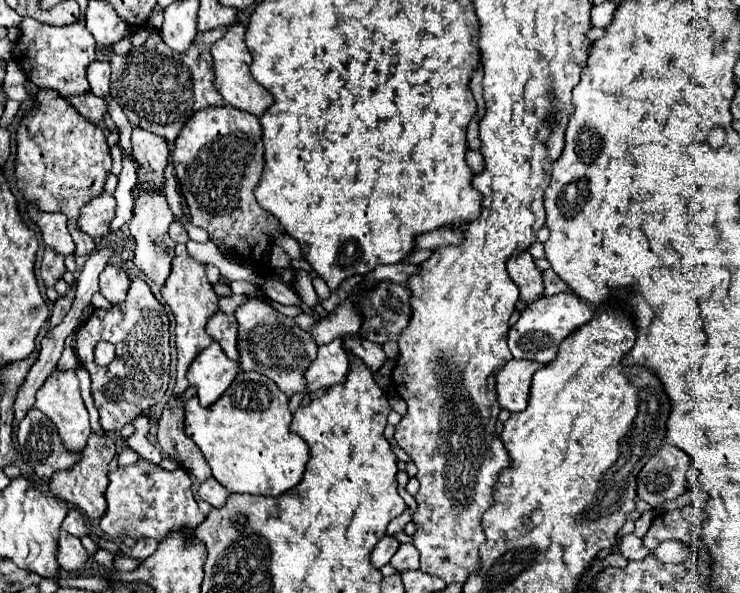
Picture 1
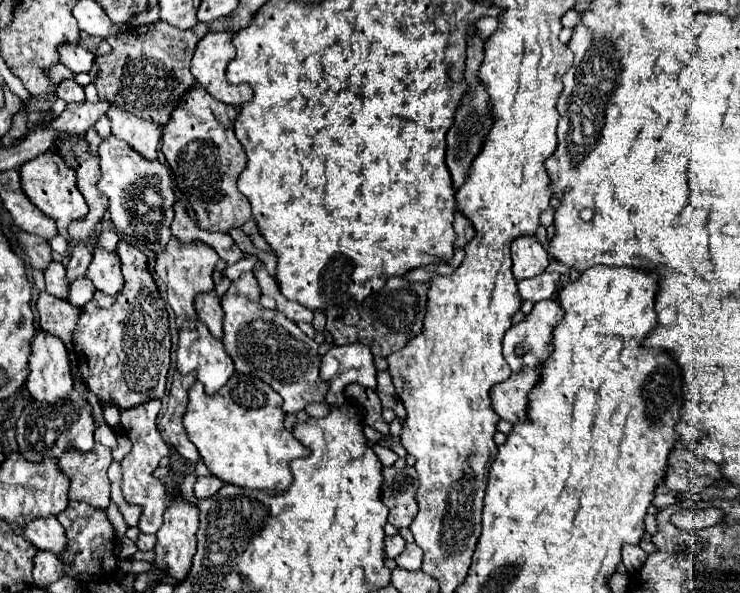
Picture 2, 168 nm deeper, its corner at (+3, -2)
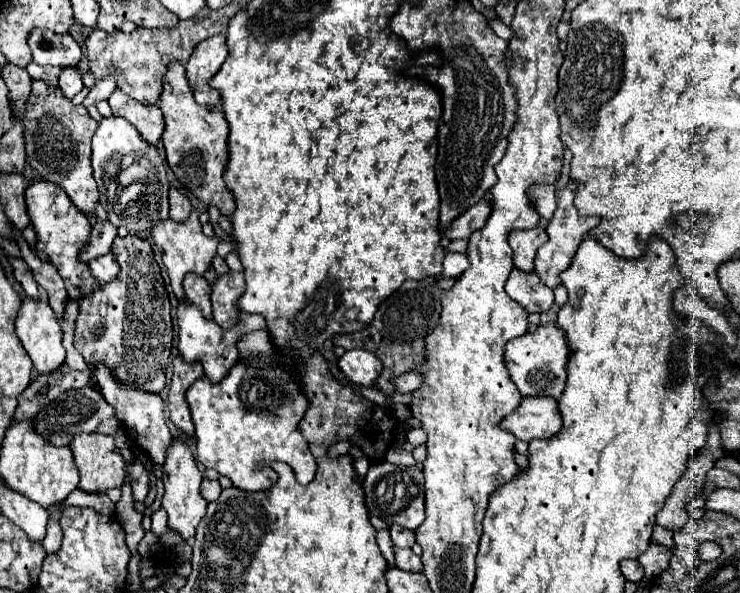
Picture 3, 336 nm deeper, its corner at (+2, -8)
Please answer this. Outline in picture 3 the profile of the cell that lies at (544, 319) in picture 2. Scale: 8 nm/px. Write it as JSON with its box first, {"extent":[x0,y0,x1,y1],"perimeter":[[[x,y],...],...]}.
{"extent":[504,324,568,398],"perimeter":[[[542,324],[534,332],[526,332],[506,344],[504,350],[504,364],[516,388],[522,396],[554,396],[558,398],[564,390],[566,380],[566,360],[568,360],[568,346],[566,336],[556,324]]]}

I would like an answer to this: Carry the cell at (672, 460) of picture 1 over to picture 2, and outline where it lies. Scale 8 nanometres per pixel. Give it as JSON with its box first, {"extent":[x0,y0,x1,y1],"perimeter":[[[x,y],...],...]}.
{"extent":[663,448,721,493],"perimeter":[[[675,448],[669,456],[669,468],[663,484],[673,492],[700,493],[721,477],[721,468],[717,464],[697,458],[687,448]]]}

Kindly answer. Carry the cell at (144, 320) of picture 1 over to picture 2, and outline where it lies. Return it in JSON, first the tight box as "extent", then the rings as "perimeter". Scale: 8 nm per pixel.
{"extent":[73,240,171,410],"perimeter":[[[119,240],[117,254],[121,258],[125,284],[115,296],[95,292],[95,296],[81,308],[81,316],[73,332],[73,346],[79,356],[79,370],[87,388],[99,400],[107,400],[125,410],[139,402],[163,398],[171,334],[167,310],[147,268],[149,262],[145,252],[127,240]]]}

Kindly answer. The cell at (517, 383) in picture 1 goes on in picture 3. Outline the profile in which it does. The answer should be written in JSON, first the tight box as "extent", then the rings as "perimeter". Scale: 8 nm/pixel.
{"extent":[500,396,562,442],"perimeter":[[[524,396],[520,406],[510,416],[502,418],[500,426],[516,438],[530,442],[532,438],[554,436],[562,428],[562,418],[554,398]]]}

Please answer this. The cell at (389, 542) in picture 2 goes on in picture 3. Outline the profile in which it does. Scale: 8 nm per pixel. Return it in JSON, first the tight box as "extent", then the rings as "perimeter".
{"extent":[390,526,416,548],"perimeter":[[[390,526],[390,534],[392,534],[392,542],[394,542],[396,548],[410,548],[416,542],[412,530],[404,530],[404,528],[398,528],[398,526]]]}

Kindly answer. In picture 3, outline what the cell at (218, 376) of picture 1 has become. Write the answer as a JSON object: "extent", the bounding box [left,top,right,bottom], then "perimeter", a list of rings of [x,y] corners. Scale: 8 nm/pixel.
{"extent":[178,302,266,384],"perimeter":[[[180,302],[180,306],[178,306],[178,326],[180,326],[180,344],[178,344],[178,350],[180,350],[182,360],[186,360],[186,364],[202,364],[204,376],[212,384],[216,384],[216,382],[220,382],[230,372],[230,368],[238,360],[238,350],[236,350],[238,336],[242,336],[242,334],[246,334],[250,330],[264,328],[266,320],[262,316],[256,316],[256,314],[244,314],[242,320],[240,320],[240,324],[238,324],[238,328],[232,328],[230,332],[226,332],[216,322],[206,320],[196,306]]]}

